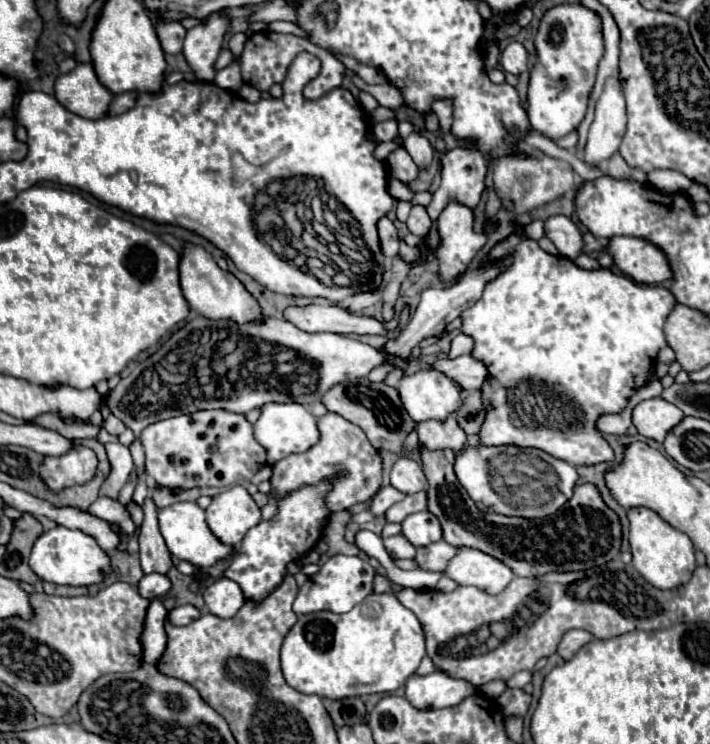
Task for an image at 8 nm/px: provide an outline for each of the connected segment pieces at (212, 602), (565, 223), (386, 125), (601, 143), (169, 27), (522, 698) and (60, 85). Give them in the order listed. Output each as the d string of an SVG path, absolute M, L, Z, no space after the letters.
M222 576L204 588L204 602L214 616L232 618L242 608L244 596L234 580Z
M552 216L546 220L546 236L552 238L560 256L576 260L584 252L584 238L580 228L566 216Z
M387 120L373 125L371 135L377 141L392 141L398 134L398 122L395 120Z
M614 74L596 102L596 118L588 132L584 162L590 166L598 166L610 160L610 154L618 152L624 132L626 132L624 96L620 90L618 74Z
M158 22L156 30L158 30L162 50L166 54L182 52L182 42L186 38L186 30L180 22Z
M504 690L502 696L498 698L498 704L502 706L502 712L506 718L512 718L512 716L522 718L528 712L530 700L532 696L524 694L522 690Z
M90 62L78 64L70 74L62 74L56 80L56 100L66 110L84 118L102 118L108 114L114 94L100 84Z

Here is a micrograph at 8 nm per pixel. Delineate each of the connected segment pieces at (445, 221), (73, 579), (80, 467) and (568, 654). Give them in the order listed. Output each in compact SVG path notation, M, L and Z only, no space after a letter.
M448 202L438 220L442 248L438 250L440 278L456 280L472 262L472 258L484 248L486 234L474 234L474 212L460 202Z
M56 526L36 540L30 556L30 566L42 580L68 586L100 584L112 572L110 556L94 542L94 538L82 530L72 530L66 526Z
M78 446L78 450L70 450L70 454L62 454L62 458L46 458L40 474L50 490L58 492L62 488L92 480L96 466L96 454L86 446Z
M568 630L560 644L558 644L558 654L564 658L564 660L570 660L584 644L588 644L592 640L592 634L586 632L586 630Z

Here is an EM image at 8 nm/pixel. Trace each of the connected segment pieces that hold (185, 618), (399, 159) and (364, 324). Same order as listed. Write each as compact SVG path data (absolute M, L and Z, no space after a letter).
M186 604L186 606L176 606L176 608L172 608L172 610L168 612L166 620L168 620L170 624L182 624L182 626L186 626L186 624L190 624L192 620L196 620L198 616L200 616L200 610L196 610L194 606Z
M404 146L390 152L390 156L386 158L386 164L388 164L390 176L404 182L404 184L410 184L410 182L418 180L418 176L420 176L420 170L418 170L416 162L410 158L410 154L406 154Z
M316 302L306 308L286 308L286 320L306 332L336 332L336 334L374 334L388 336L388 328L374 316L350 314L334 304Z

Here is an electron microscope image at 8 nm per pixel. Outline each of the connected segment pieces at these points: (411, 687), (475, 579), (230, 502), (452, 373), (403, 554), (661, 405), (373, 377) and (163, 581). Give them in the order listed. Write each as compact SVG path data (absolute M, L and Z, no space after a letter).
M434 672L428 676L412 674L406 680L406 698L418 710L436 710L458 706L462 698L476 694L476 688L466 680L454 680L444 672Z
M462 548L444 570L460 586L476 586L488 594L500 594L512 580L514 572L482 550Z
M232 486L232 488L220 492L218 496L212 498L212 504L206 508L206 522L208 522L210 530L214 532L214 536L220 542L226 542L228 546L240 544L242 538L246 536L246 532L250 528L254 528L260 520L262 520L260 508L256 506L256 502L252 500L252 496L246 492L244 486Z
M460 356L456 360L450 360L450 358L438 360L434 364L434 368L444 372L448 378L458 382L468 392L480 390L482 382L486 382L486 378L490 378L488 366L484 362L478 362L478 358L474 358L474 356Z
M392 536L392 538L386 538L384 540L384 548L388 550L388 554L392 558L400 558L400 560L406 560L406 558L414 558L416 554L416 548L402 536Z
M662 398L644 400L632 412L632 422L634 422L636 430L642 436L652 438L656 442L664 442L666 434L674 426L678 426L678 422L682 422L682 418L684 418L682 410Z
M390 362L390 366L376 366L376 368L368 374L368 380L370 380L370 382L384 382L392 370L396 370L396 366L394 366L392 362Z
M146 574L140 582L138 582L138 592L142 594L142 598L160 598L170 590L170 580L164 574Z

